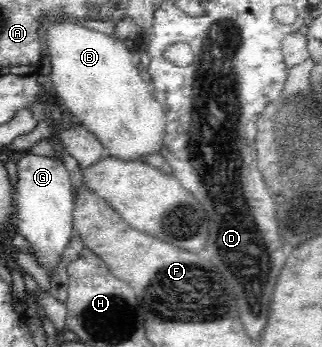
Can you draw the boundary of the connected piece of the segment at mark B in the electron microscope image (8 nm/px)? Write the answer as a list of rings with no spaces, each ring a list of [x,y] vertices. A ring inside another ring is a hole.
[[[74,22],[52,26],[46,39],[56,97],[96,136],[108,155],[144,164],[152,155],[163,155],[166,107],[155,98],[153,86],[142,80],[140,66],[132,63],[132,52],[120,41]]]

